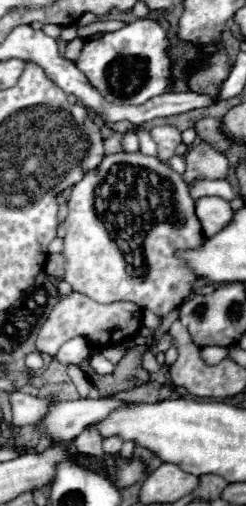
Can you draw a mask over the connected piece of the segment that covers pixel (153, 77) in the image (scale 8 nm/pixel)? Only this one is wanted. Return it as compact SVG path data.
M152 18L134 20L118 32L94 34L84 40L84 48L74 62L90 84L108 100L118 104L140 106L154 96L174 92L172 58L168 56L170 40L160 24Z

